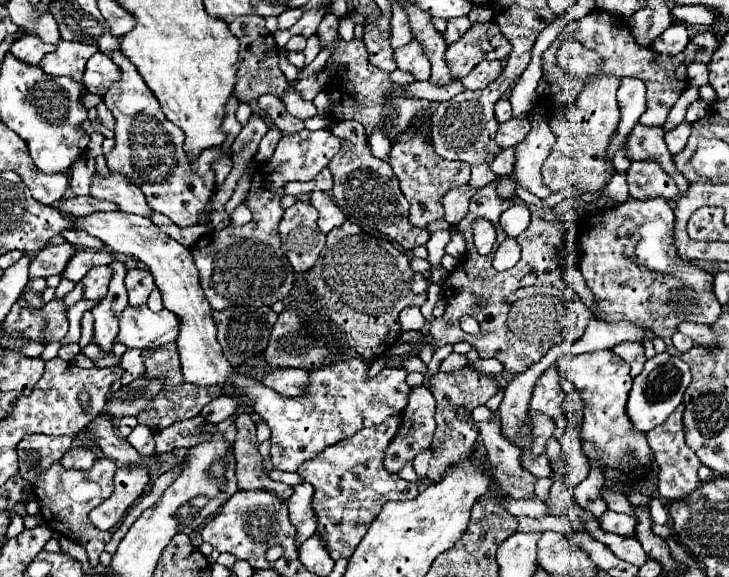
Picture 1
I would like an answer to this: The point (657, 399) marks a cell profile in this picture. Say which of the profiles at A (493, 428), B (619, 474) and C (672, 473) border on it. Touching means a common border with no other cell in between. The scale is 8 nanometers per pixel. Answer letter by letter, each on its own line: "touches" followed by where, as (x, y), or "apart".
A: apart
B: touches (628, 415)
C: touches (666, 419)

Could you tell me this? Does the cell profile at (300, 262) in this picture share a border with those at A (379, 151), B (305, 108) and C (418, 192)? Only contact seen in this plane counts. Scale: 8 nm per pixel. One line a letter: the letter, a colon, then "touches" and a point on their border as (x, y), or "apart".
A: apart
B: apart
C: apart

